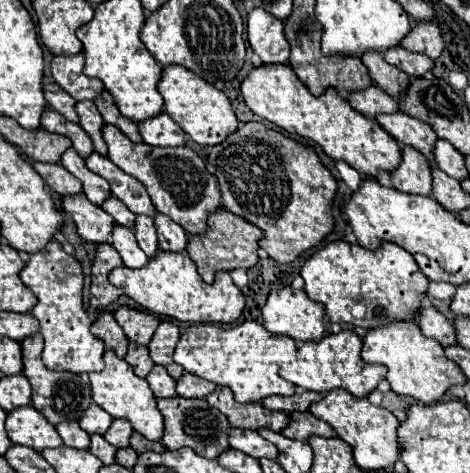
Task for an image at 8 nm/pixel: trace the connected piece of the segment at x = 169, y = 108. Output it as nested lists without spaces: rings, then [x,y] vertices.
[[[168,66],[168,68],[164,68],[158,88],[160,88],[160,94],[164,98],[166,114],[172,116],[172,120],[176,120],[176,124],[196,144],[200,144],[200,146],[216,146],[216,144],[224,142],[224,138],[228,134],[238,130],[238,120],[236,120],[236,114],[234,114],[226,94],[222,90],[214,88],[212,84],[208,84],[206,80],[202,80],[200,76],[192,74],[188,68],[184,68],[184,66]]]

